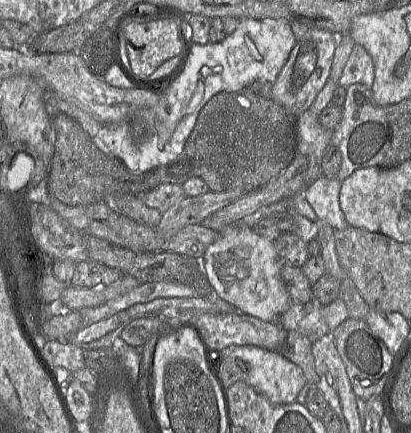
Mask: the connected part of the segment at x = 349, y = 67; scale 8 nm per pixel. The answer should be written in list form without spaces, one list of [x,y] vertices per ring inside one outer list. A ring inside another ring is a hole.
[[[355,44],[338,85],[348,88],[351,84],[362,84],[367,88],[371,88],[374,77],[375,68],[372,57],[363,46]]]

